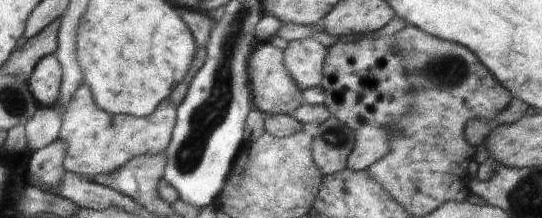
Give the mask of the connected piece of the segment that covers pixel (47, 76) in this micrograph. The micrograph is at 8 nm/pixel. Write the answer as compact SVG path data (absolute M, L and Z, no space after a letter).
M54 54L43 56L36 63L32 74L29 77L29 83L32 85L33 95L42 106L51 106L57 99L59 85L61 85L60 61L55 59Z

